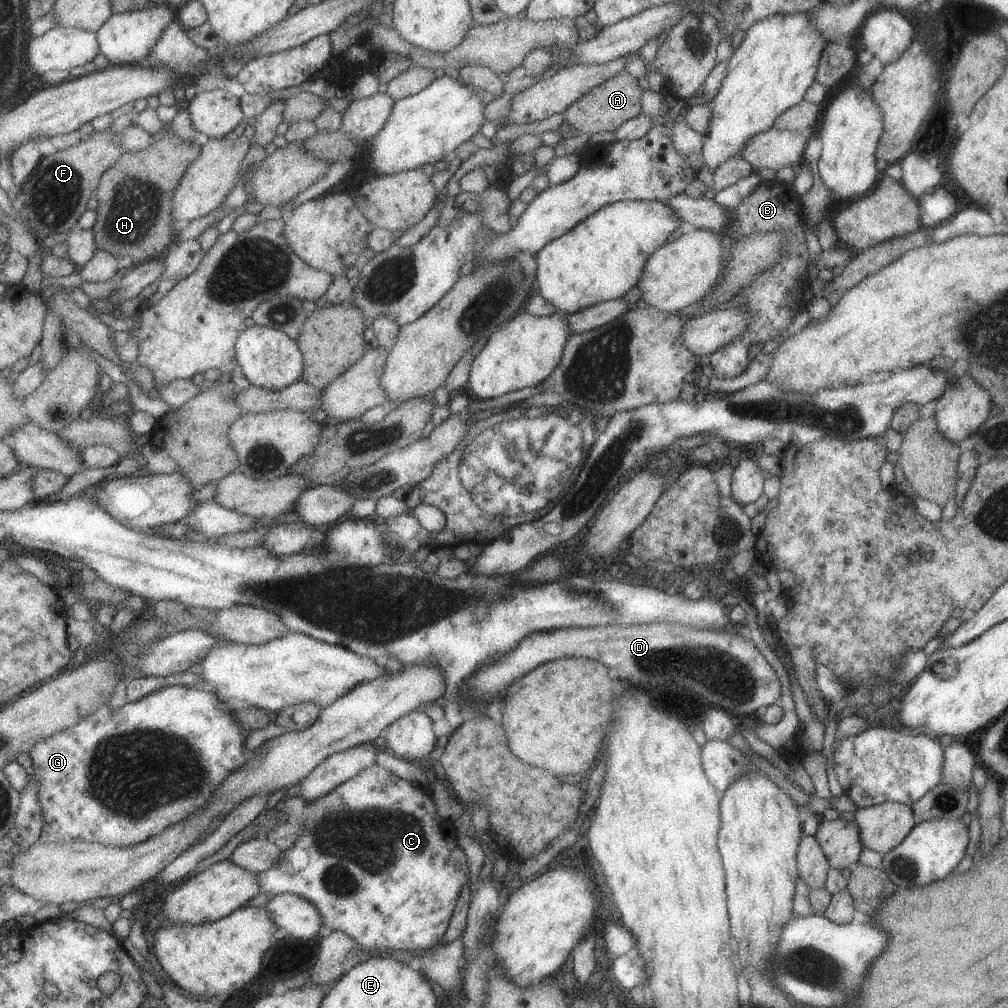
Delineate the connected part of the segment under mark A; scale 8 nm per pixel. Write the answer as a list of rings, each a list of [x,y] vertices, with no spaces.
[[[625,70],[586,92],[566,110],[564,117],[579,133],[592,135],[605,130],[614,131],[621,124],[642,113],[639,103],[641,93],[637,79]]]

